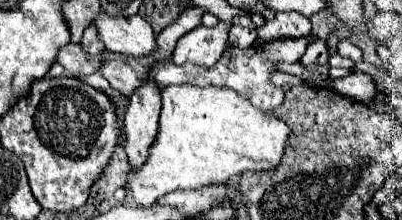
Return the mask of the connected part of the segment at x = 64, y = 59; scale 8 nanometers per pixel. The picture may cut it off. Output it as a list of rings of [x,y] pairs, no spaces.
[[[65,44],[63,48],[59,48],[55,64],[61,64],[65,68],[65,74],[93,74],[97,72],[97,68],[101,66],[101,56],[95,58],[87,58],[81,50],[79,44]]]

